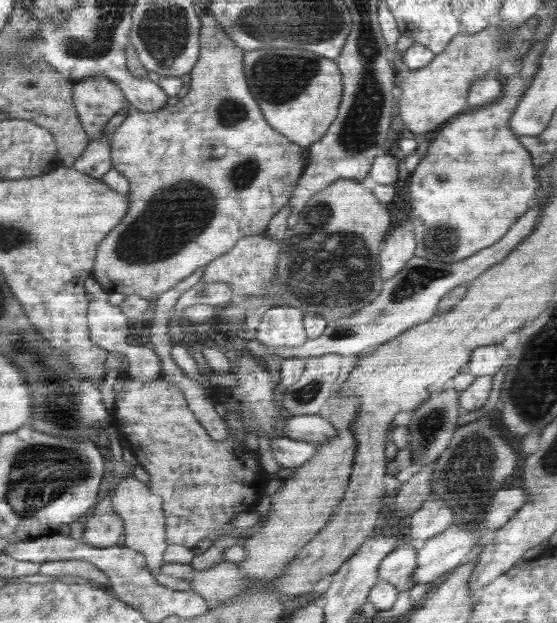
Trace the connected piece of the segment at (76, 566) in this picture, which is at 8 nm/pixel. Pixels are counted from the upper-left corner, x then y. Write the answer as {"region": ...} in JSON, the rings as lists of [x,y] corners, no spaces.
{"region":[[[67,559],[59,561],[45,561],[40,563],[41,575],[78,575],[86,578],[92,585],[107,584],[110,582],[107,574],[97,569],[90,561],[83,559]]]}

